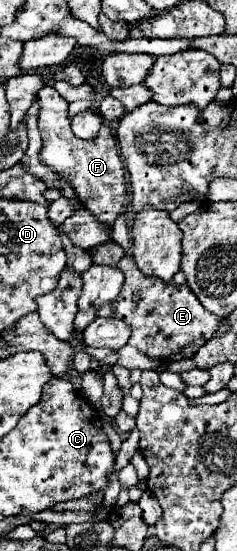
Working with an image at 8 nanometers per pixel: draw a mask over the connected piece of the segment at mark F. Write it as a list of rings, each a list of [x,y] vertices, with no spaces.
[[[44,86],[38,92],[40,114],[38,114],[38,128],[42,134],[42,150],[40,162],[46,164],[50,170],[60,174],[64,182],[74,186],[82,206],[88,208],[100,222],[112,224],[120,212],[126,210],[128,196],[126,196],[126,178],[124,178],[124,162],[118,156],[116,140],[108,126],[100,128],[100,134],[94,140],[80,140],[70,130],[68,118],[68,102],[52,88]]]

